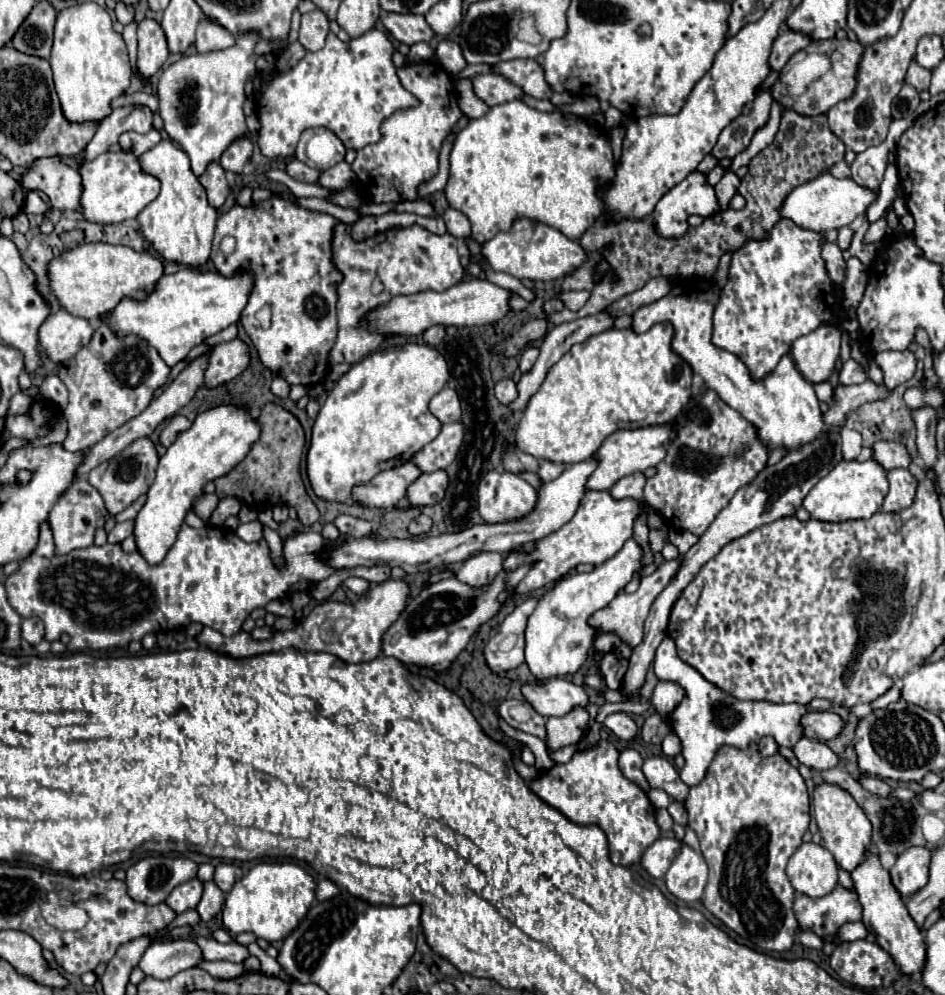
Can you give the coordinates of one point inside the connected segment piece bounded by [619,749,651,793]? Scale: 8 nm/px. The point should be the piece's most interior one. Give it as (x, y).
(630, 761)

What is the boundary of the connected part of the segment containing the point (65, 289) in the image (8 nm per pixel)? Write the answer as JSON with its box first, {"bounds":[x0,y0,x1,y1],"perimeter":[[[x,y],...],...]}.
{"bounds":[47,243,163,325],"perimeter":[[[83,243],[61,253],[47,265],[51,293],[57,297],[61,309],[75,317],[99,325],[103,313],[109,313],[123,297],[145,297],[151,285],[163,275],[163,263],[147,251],[133,251],[123,245]]]}

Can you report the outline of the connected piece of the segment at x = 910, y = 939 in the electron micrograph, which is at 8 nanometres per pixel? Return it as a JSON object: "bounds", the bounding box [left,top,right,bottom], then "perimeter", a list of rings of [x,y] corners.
{"bounds":[851,851,925,975],"perimeter":[[[873,851],[865,853],[865,859],[851,871],[851,879],[855,885],[855,891],[859,895],[859,903],[863,905],[863,923],[867,929],[877,937],[877,943],[893,957],[893,961],[899,965],[901,973],[913,975],[923,969],[925,961],[925,939],[921,929],[911,921],[911,915],[907,913],[905,901],[891,883],[891,875],[887,869],[881,867],[879,855]]]}

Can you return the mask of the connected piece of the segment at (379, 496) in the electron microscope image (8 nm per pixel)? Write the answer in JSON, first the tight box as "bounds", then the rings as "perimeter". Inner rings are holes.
{"bounds":[351,463,419,509],"perimeter":[[[403,463],[395,469],[377,473],[371,481],[353,487],[351,499],[369,509],[391,509],[405,499],[407,485],[419,477],[419,469],[411,463]]]}

